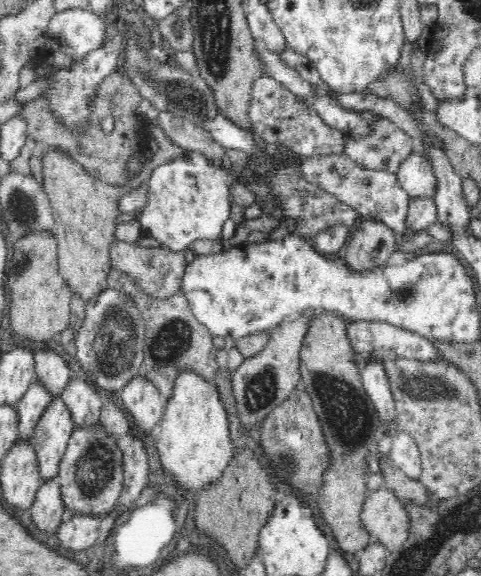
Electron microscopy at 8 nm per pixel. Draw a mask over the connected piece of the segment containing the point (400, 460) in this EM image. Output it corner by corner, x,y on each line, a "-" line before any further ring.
399,430
392,438
389,456
407,477
419,480
422,462
419,449
411,435

